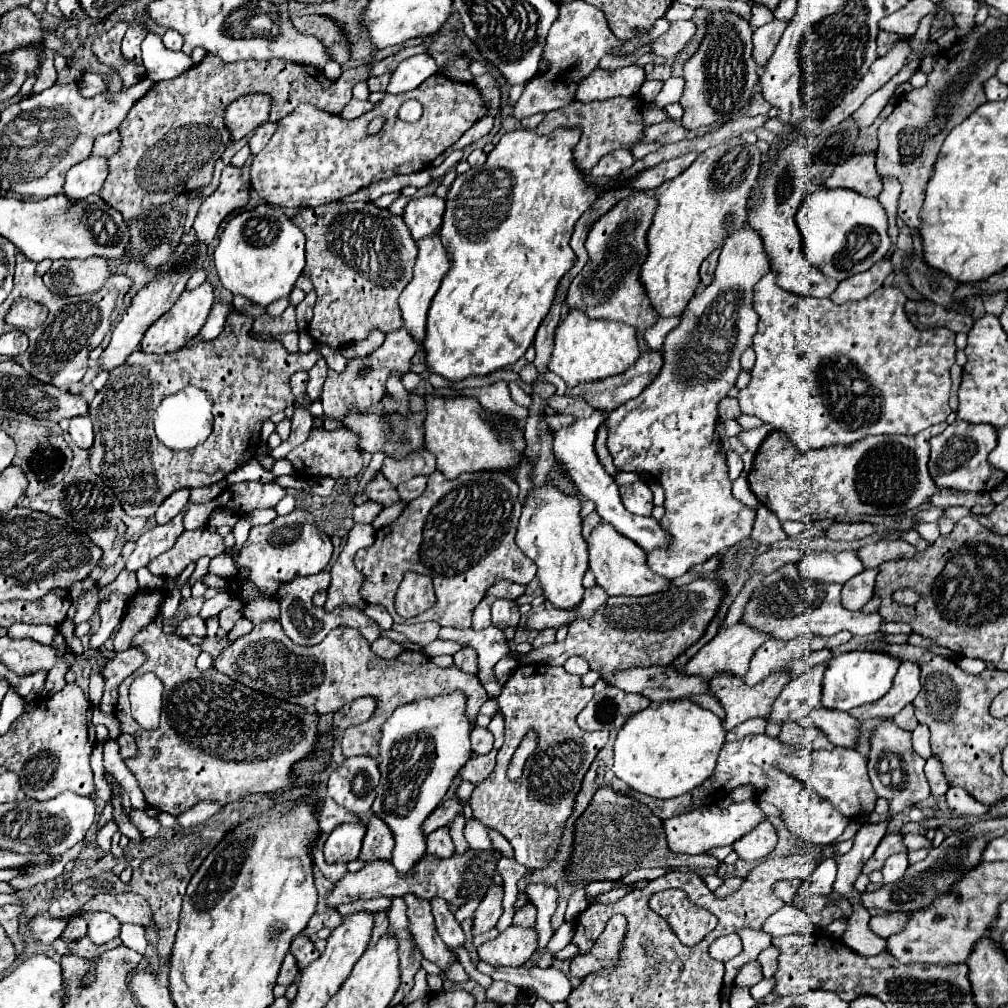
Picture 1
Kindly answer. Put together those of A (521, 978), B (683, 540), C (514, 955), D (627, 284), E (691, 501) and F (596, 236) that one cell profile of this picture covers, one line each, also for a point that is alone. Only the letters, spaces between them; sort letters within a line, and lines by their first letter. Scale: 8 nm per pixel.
A
B E
C
D F

